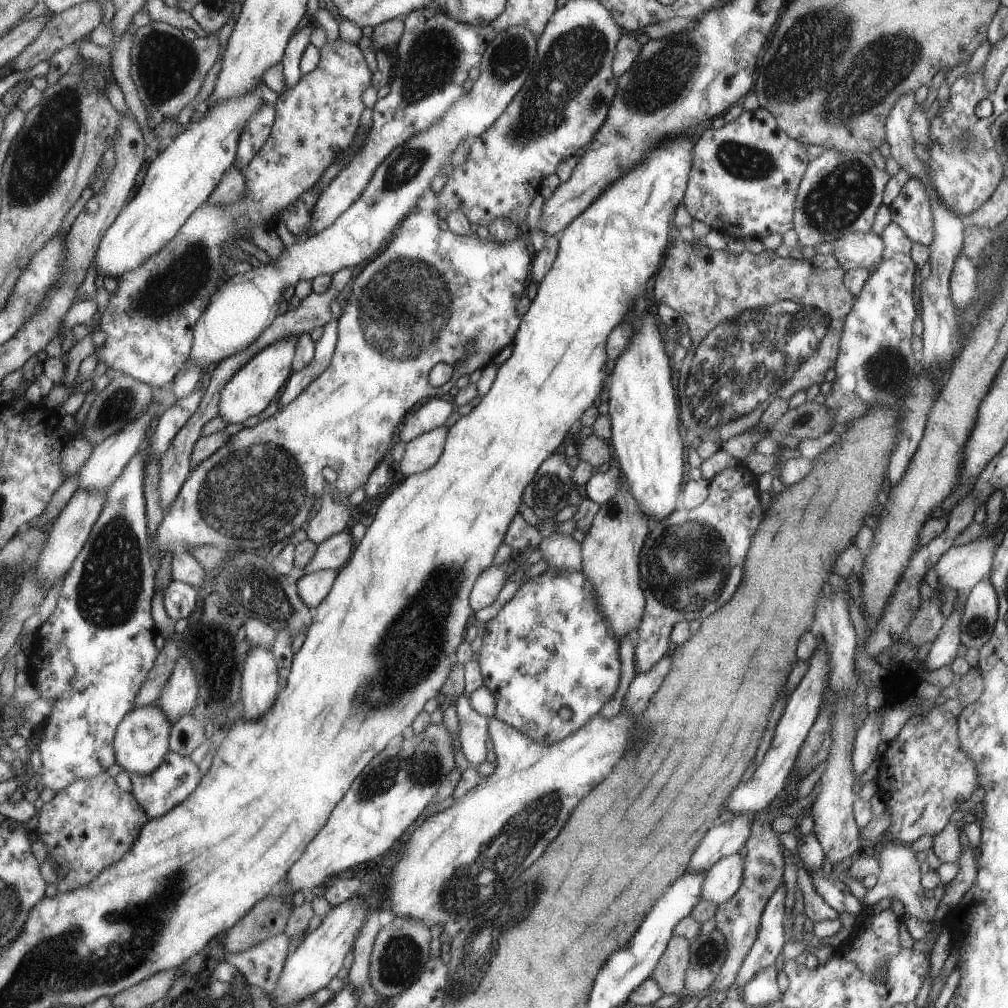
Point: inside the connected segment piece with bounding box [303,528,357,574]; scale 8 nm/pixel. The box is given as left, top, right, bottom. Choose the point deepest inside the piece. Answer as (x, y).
(334, 553)

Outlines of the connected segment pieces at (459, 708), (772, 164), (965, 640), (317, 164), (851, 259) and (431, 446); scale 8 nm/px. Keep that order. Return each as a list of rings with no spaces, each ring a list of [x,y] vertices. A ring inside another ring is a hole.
[[[459,695],[454,702],[458,718],[458,738],[463,756],[471,765],[479,765],[485,760],[489,726],[488,718],[477,714],[470,705],[466,695]]]
[[[758,107],[743,111],[733,120],[720,128],[708,127],[704,130],[692,150],[692,166],[687,177],[686,190],[682,203],[687,212],[709,226],[710,230],[727,230],[729,226],[749,226],[753,228],[755,239],[762,239],[769,233],[784,233],[792,226],[794,200],[798,186],[806,172],[807,156],[805,145],[788,136],[779,126],[774,115]]]
[[[988,575],[970,588],[960,618],[960,644],[965,648],[980,649],[991,638],[996,623],[997,599]]]
[[[337,38],[332,42],[326,41],[322,47],[322,59],[319,66],[313,70],[313,72],[303,74],[302,79],[297,82],[294,87],[287,89],[285,92],[281,93],[276,100],[276,107],[278,110],[276,121],[274,122],[272,133],[270,139],[263,146],[261,152],[253,158],[253,160],[248,164],[244,174],[246,176],[246,194],[241,198],[242,202],[232,205],[212,205],[208,201],[205,201],[192,215],[186,224],[179,229],[179,234],[166,246],[165,249],[157,253],[154,257],[151,257],[149,261],[145,261],[137,270],[132,273],[126,273],[123,277],[117,280],[119,286],[117,293],[113,294],[109,298],[109,304],[107,305],[105,311],[102,314],[102,318],[99,321],[99,330],[106,333],[107,338],[103,344],[96,344],[94,352],[96,352],[97,360],[105,362],[107,368],[112,368],[115,370],[116,374],[131,375],[133,378],[138,378],[140,381],[146,382],[153,386],[165,386],[165,384],[171,383],[177,376],[180,368],[186,363],[189,355],[192,351],[192,346],[194,343],[194,332],[196,326],[198,325],[198,320],[206,312],[207,306],[211,302],[211,292],[215,292],[215,284],[219,282],[219,277],[225,272],[224,268],[227,268],[229,264],[229,256],[225,254],[225,246],[227,244],[234,244],[233,240],[235,237],[242,237],[244,229],[247,229],[250,233],[250,228],[252,225],[264,224],[266,226],[271,226],[271,221],[273,216],[277,212],[281,212],[283,209],[287,209],[289,205],[293,204],[298,198],[301,198],[308,190],[314,188],[315,184],[321,180],[321,176],[325,174],[325,170],[333,164],[336,159],[343,153],[348,147],[351,147],[353,138],[359,130],[359,122],[361,122],[361,114],[363,110],[368,106],[363,100],[363,95],[365,91],[371,87],[371,82],[373,82],[373,72],[365,60],[365,54],[363,50],[359,48],[358,44],[348,40],[341,40]]]
[[[851,233],[832,242],[832,254],[845,272],[852,268],[868,269],[880,261],[880,236],[873,233]]]
[[[441,425],[407,441],[403,458],[399,462],[401,473],[408,477],[417,472],[423,472],[431,464],[435,464],[435,460],[443,450],[443,440],[447,431],[447,426]]]

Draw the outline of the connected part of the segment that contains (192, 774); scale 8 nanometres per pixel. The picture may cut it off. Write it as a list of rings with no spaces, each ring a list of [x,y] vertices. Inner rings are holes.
[[[171,750],[166,754],[162,765],[156,771],[151,771],[146,775],[129,772],[135,798],[141,803],[151,819],[159,818],[181,804],[202,784],[203,777],[198,764],[195,764],[189,755],[182,755]]]

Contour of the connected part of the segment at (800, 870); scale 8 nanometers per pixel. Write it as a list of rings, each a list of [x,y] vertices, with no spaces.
[[[799,863],[796,868],[796,886],[801,891],[804,914],[813,923],[818,920],[835,918],[835,912],[816,892],[810,883],[810,874]]]

